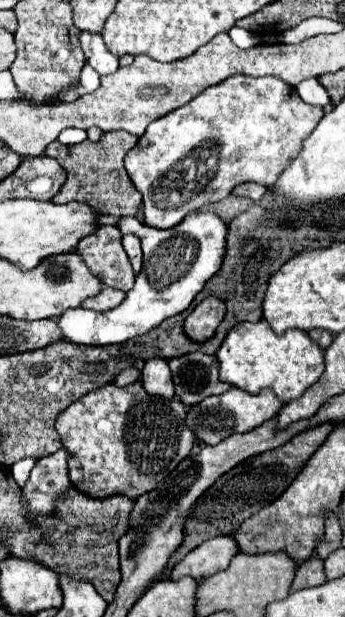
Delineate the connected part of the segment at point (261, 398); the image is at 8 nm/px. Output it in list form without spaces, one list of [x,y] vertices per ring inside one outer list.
[[[229,388],[221,396],[209,396],[203,402],[199,402],[195,406],[189,406],[185,424],[195,434],[195,438],[199,438],[201,442],[213,446],[213,444],[219,444],[221,440],[229,438],[231,434],[249,432],[249,430],[261,426],[263,422],[271,420],[279,412],[279,408],[281,408],[281,402],[269,390],[263,390],[263,392],[253,396],[253,394],[245,392],[245,390]]]

